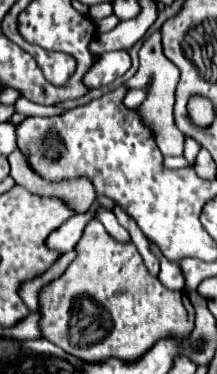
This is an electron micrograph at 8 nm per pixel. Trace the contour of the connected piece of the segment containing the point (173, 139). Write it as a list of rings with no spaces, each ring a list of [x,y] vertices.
[[[160,30],[154,32],[140,48],[140,68],[138,72],[126,82],[126,88],[146,88],[148,96],[146,100],[136,108],[140,112],[140,118],[146,122],[146,126],[152,130],[152,136],[156,138],[156,146],[164,156],[180,156],[180,130],[174,124],[172,108],[174,108],[174,92],[178,86],[180,70],[164,56],[162,44],[160,44]]]

